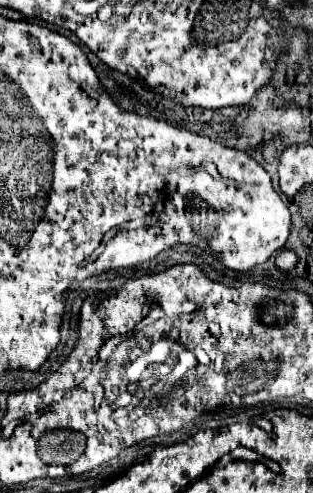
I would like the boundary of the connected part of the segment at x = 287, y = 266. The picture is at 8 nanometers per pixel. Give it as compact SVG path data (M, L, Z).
M284 249L278 257L276 257L276 267L282 269L282 271L290 271L296 267L296 255L288 249Z

